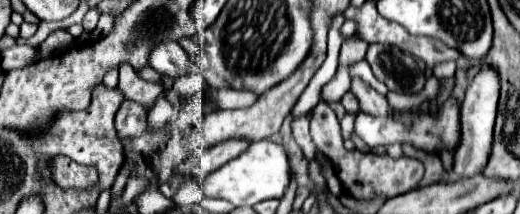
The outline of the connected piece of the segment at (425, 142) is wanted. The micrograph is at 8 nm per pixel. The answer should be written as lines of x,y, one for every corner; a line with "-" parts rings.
450,97
440,109
438,109
438,117
426,117
420,115
416,117
412,111
402,111
400,117
396,119
380,119
380,117
372,117
366,113
358,113
356,123
354,123
354,133
370,147
378,147
378,145
390,145
390,143
414,143
416,147
424,149
424,151
440,151
440,149
456,149
456,141
460,137
460,109
456,105
456,101

